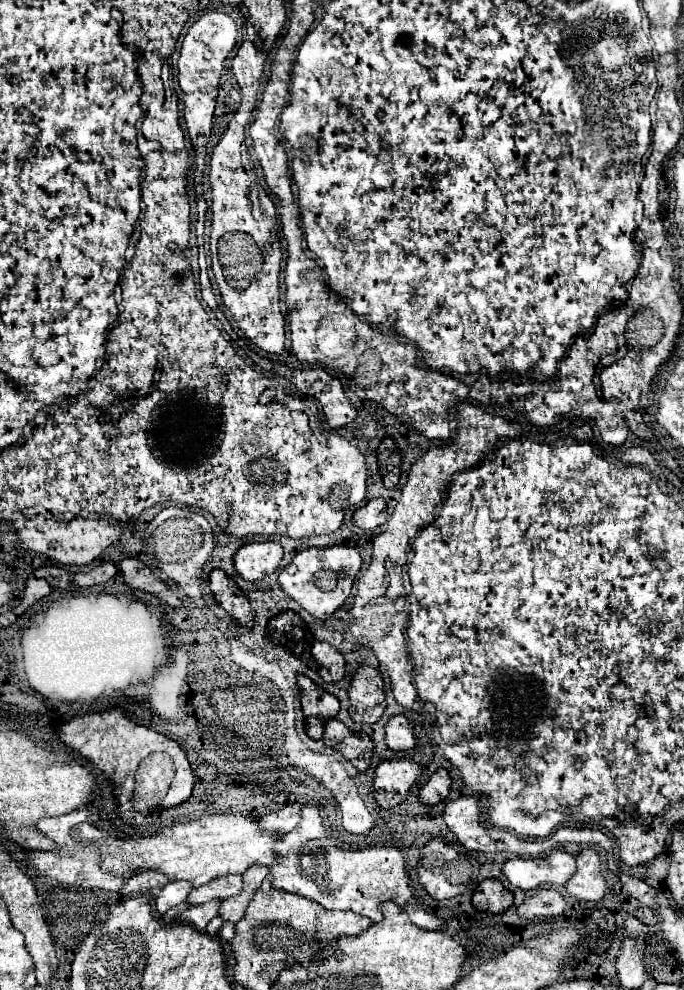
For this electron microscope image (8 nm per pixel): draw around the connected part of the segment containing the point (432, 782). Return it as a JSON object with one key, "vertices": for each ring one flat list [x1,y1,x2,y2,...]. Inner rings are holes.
{"vertices":[[439,768,427,782,425,782,425,786,421,788,421,792,419,792,419,800,421,802,425,802,425,804,439,804,439,802,443,802,447,796,449,796,449,792,451,792,451,776,449,776,449,772,445,770,445,768]]}

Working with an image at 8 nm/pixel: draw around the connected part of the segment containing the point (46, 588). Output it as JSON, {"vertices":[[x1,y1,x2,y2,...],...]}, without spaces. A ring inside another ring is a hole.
{"vertices":[[29,578,29,580,27,580,26,589,23,593,23,598,15,609,16,614,23,614,27,608,31,608,37,600,45,598,49,592,51,592,51,586,49,586,45,580]]}

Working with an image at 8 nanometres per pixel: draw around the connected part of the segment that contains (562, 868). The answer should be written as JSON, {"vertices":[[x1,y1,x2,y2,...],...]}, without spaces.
{"vertices":[[553,852,545,858,513,858,503,864,503,874,509,884,521,890,535,890,539,886,565,886,575,870,575,856,567,852]]}

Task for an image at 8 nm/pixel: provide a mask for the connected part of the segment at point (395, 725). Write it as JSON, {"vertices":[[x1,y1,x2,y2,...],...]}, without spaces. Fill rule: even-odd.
{"vertices":[[393,716,385,728,385,742,395,752,411,750,417,744,413,724,405,716]]}

